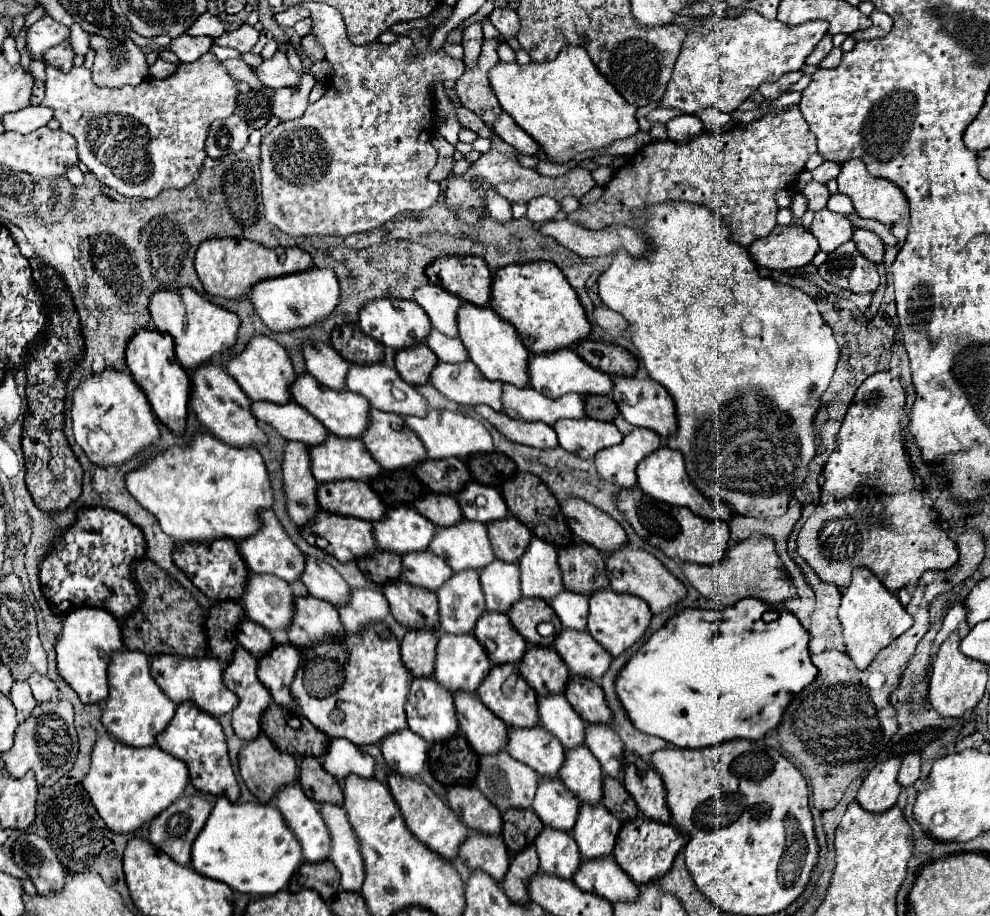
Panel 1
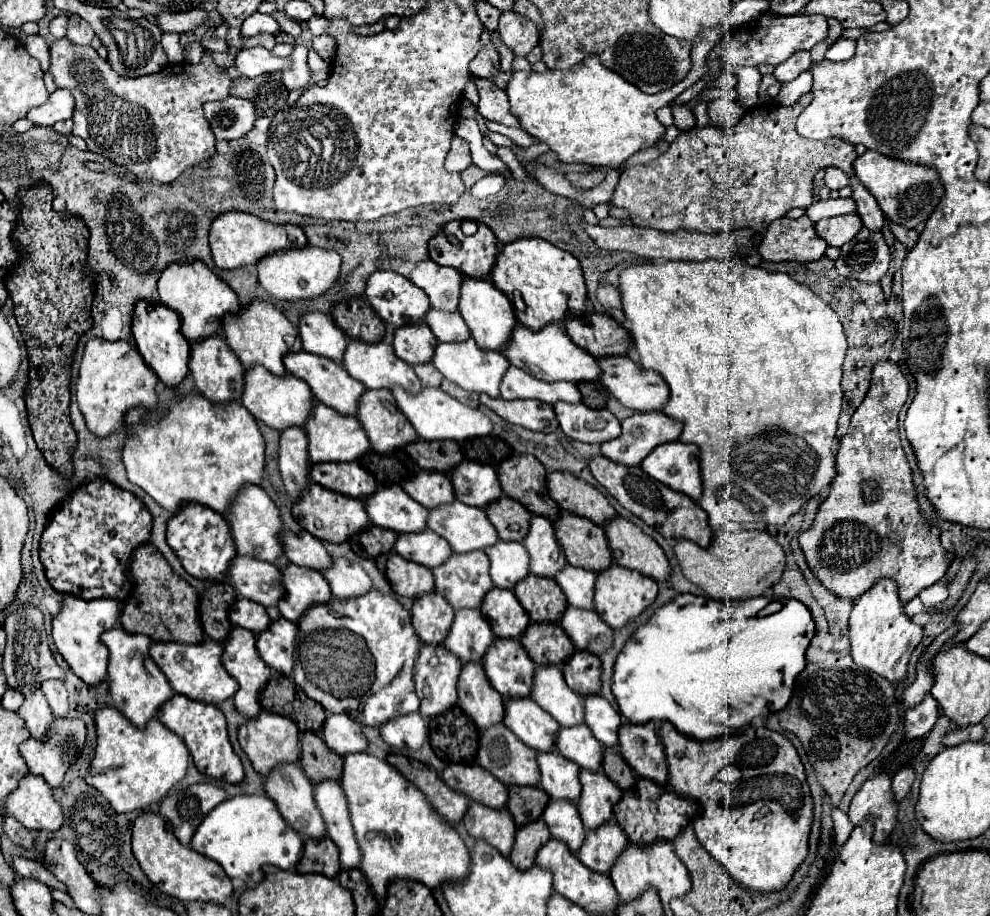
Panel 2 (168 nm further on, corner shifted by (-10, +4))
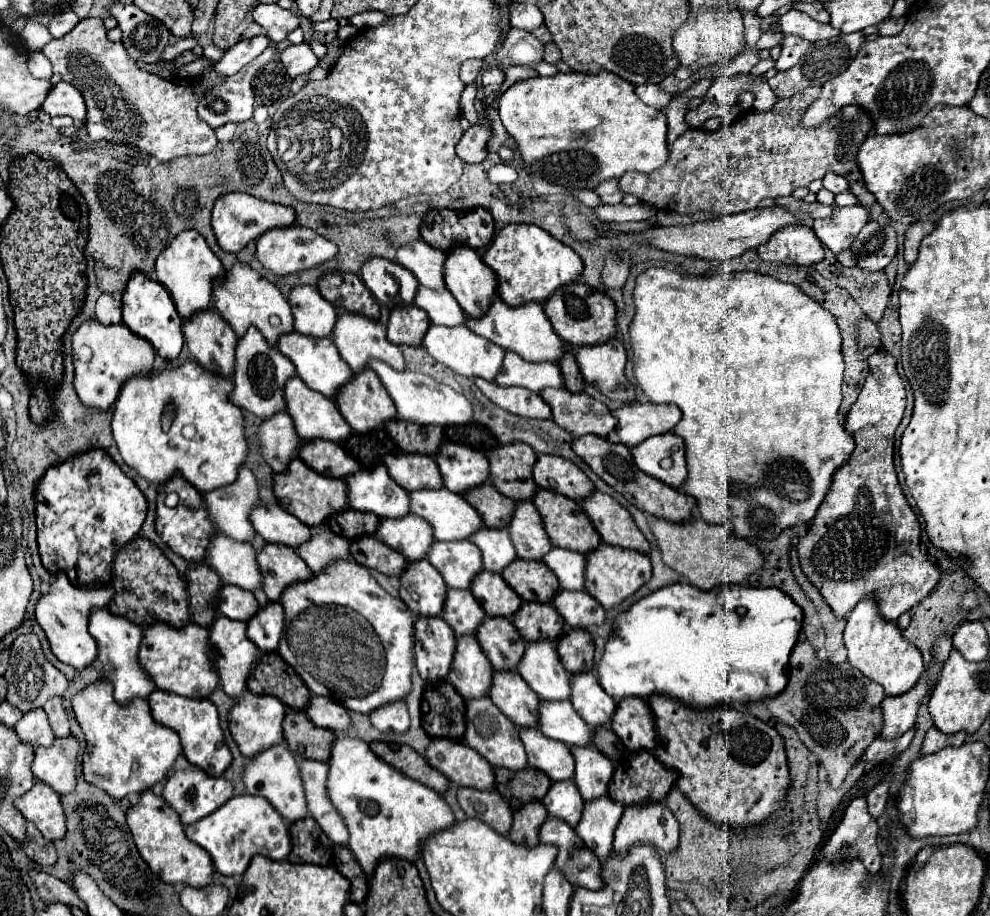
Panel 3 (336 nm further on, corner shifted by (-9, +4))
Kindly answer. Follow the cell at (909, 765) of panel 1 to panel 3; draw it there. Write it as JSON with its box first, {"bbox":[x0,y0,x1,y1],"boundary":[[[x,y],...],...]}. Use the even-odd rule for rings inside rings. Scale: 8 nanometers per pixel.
{"bbox":[867,782,889,818],"boundary":[[[883,782],[883,784],[877,784],[867,796],[867,810],[873,818],[879,818],[885,810],[885,804],[887,804],[887,794],[889,794],[889,784]]]}

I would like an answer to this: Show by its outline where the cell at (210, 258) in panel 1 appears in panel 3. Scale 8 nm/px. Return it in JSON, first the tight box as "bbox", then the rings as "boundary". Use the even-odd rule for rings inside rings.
{"bbox":[213,192,295,252],"boundary":[[[229,192],[217,198],[213,206],[213,230],[217,236],[217,242],[223,250],[227,252],[239,252],[247,242],[255,240],[269,228],[279,228],[279,226],[291,226],[295,222],[295,210],[289,206],[273,204],[269,200],[261,200],[257,196],[249,196],[245,192]]]}

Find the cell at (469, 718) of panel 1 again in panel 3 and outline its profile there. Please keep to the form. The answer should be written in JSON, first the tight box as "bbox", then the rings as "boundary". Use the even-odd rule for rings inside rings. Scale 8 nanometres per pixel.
{"bbox":[447,636,493,698],"boundary":[[[457,636],[457,648],[455,648],[455,654],[453,654],[453,664],[451,664],[447,682],[453,684],[455,690],[463,698],[481,698],[481,696],[489,694],[491,674],[493,674],[493,666],[489,664],[487,656],[481,652],[477,638],[475,636]]]}

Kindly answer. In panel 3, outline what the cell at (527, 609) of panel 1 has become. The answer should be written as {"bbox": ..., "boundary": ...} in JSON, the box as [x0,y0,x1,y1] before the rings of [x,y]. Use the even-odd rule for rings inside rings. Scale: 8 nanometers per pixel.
{"bbox":[501,558,559,602],"boundary":[[[517,558],[501,576],[523,600],[549,602],[559,590],[557,576],[539,560]]]}

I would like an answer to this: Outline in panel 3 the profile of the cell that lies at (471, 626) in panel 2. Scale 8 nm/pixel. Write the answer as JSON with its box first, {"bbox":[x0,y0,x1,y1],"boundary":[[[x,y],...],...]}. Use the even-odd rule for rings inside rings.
{"bbox":[441,588,485,636],"boundary":[[[447,588],[445,608],[441,610],[441,618],[453,628],[457,636],[475,634],[477,626],[485,620],[485,612],[469,590]]]}

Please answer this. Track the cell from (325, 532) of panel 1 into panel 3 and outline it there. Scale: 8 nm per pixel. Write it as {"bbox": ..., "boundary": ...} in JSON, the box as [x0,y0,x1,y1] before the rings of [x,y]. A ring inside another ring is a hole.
{"bbox":[273,456,349,526],"boundary":[[[297,456],[289,462],[289,468],[285,472],[273,474],[273,480],[275,480],[273,492],[279,506],[291,512],[293,516],[297,516],[307,526],[323,524],[331,516],[331,512],[341,512],[349,508],[345,482],[341,478],[327,478],[327,476],[321,476],[319,472],[313,472],[313,468],[305,466],[303,460]]]}

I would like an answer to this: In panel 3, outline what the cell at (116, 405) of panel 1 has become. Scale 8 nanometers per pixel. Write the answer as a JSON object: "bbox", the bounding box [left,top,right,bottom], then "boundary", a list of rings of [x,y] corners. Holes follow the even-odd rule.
{"bbox":[73,320,155,410],"boundary":[[[85,320],[73,334],[73,364],[75,364],[75,390],[79,400],[85,406],[109,410],[125,380],[133,374],[147,374],[153,368],[155,350],[153,346],[137,336],[135,332],[129,332],[125,324],[101,324],[99,320]]]}

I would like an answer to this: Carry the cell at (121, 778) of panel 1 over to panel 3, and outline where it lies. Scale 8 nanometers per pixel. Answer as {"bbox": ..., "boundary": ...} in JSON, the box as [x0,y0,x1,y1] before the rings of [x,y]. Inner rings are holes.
{"bbox":[71,678,181,798],"boundary":[[[101,678],[83,688],[83,692],[77,692],[71,704],[87,740],[83,776],[89,784],[99,786],[113,798],[125,798],[127,794],[149,790],[173,768],[173,762],[181,752],[179,736],[153,720],[147,700],[135,698],[129,704],[117,704],[113,686],[109,680]]]}

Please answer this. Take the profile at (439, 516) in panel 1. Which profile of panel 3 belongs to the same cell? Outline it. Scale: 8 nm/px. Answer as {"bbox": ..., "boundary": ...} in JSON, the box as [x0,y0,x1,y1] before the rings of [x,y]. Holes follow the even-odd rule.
{"bbox":[383,454,441,490],"boundary":[[[387,454],[383,456],[383,464],[387,466],[393,480],[405,490],[421,490],[421,488],[441,488],[441,472],[431,456],[425,454]]]}

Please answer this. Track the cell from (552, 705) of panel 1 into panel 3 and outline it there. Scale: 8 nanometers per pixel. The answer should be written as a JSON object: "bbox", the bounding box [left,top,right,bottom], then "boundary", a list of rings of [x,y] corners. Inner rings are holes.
{"bbox":[517,640,569,700],"boundary":[[[537,640],[527,642],[525,656],[517,666],[517,672],[531,686],[531,690],[543,700],[569,700],[569,672],[563,668],[555,642]]]}

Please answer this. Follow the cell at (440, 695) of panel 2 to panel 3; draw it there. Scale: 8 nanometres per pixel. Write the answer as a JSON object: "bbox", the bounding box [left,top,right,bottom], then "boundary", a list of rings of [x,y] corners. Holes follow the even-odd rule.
{"bbox":[415,616,455,682],"boundary":[[[417,616],[415,660],[425,682],[441,682],[453,662],[455,634],[441,616]]]}

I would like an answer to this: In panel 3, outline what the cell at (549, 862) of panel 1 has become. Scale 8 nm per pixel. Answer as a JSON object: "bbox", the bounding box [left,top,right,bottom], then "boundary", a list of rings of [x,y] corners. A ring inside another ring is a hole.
{"bbox":[543,780,583,826],"boundary":[[[563,780],[563,782],[553,782],[549,792],[543,796],[543,804],[549,812],[549,816],[561,818],[571,826],[577,826],[577,820],[581,820],[583,812],[583,800],[581,794],[577,792],[577,786],[573,780]]]}

